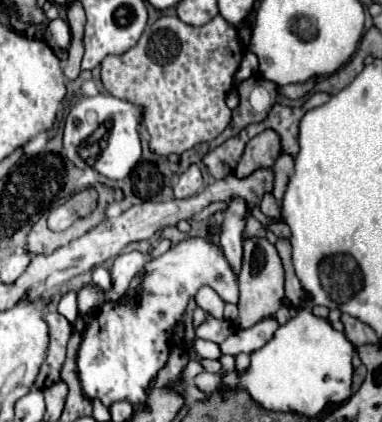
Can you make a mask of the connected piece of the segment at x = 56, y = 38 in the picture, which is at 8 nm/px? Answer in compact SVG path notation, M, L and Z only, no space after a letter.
M55 19L55 21L51 21L51 23L47 25L43 37L45 37L45 41L47 41L57 53L61 53L61 51L65 51L65 49L69 47L71 29L69 29L69 25L67 25L65 21Z

